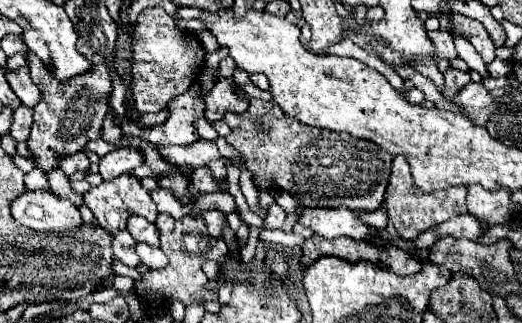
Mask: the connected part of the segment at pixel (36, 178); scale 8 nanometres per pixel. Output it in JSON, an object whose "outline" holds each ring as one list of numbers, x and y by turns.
{"outline":[[34,169,32,173,28,173,24,177,24,183,26,183,26,189,44,189,44,191,50,191,46,175,42,171,38,171,38,169]]}

